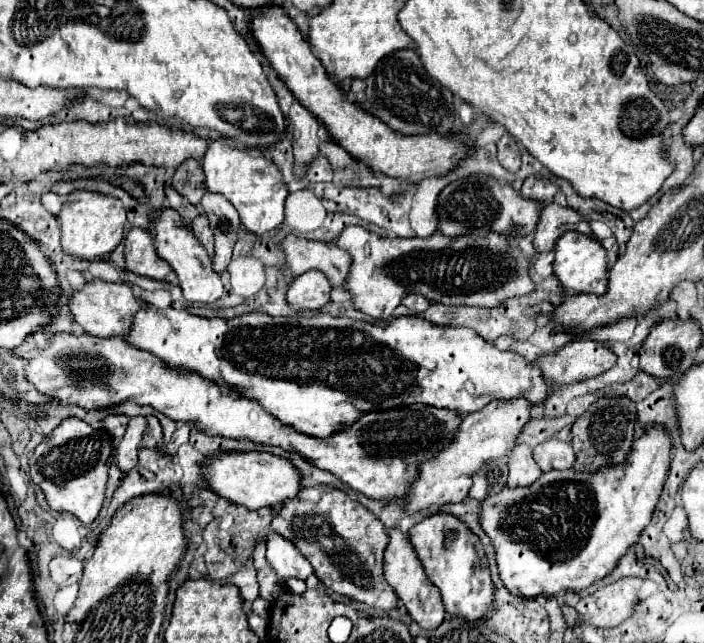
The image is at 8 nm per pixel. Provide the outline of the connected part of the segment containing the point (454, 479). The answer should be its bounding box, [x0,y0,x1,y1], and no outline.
[403,396,535,512]

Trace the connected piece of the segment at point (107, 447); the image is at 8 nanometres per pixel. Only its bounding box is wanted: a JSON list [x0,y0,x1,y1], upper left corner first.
[29,418,113,524]

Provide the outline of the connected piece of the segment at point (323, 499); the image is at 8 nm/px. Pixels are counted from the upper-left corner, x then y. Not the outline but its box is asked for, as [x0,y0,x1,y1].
[271,488,397,612]

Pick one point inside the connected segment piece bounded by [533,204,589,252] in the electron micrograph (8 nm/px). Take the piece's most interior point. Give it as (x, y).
(555, 220)

